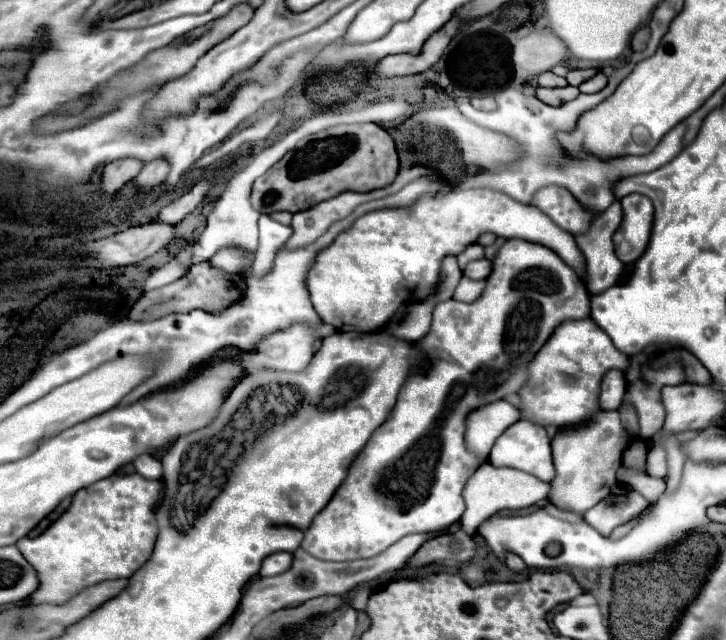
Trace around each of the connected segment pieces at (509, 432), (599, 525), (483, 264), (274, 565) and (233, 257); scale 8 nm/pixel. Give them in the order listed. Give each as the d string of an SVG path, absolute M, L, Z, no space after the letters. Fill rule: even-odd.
M519 420L517 424L509 426L499 440L495 442L491 454L489 454L489 462L493 466L509 466L509 468L517 468L523 472L529 472L533 476L537 476L539 480L551 482L555 476L555 468L553 468L553 458L551 458L551 438L547 436L545 428L531 424L529 420Z
M635 491L624 496L610 494L605 500L601 500L597 506L587 510L583 518L593 528L597 528L601 534L609 536L613 532L613 528L629 522L635 514L643 512L648 505L646 499Z
M487 258L475 260L475 262L467 264L467 268L465 268L463 274L469 276L469 278L473 278L473 280L485 280L491 274L491 260L487 260Z
M289 552L271 554L271 556L267 556L263 560L259 576L277 576L277 574L283 574L285 570L291 568L291 562L293 562L293 554L289 554Z
M225 248L225 250L217 252L209 262L211 262L213 266L223 268L225 272L235 274L235 272L243 270L243 268L249 264L249 258L247 258L243 252L239 252L237 248Z

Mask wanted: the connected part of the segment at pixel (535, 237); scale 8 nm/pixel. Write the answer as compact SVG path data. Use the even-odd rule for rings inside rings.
M453 190L447 194L427 194L409 208L373 210L361 216L357 222L353 222L351 228L341 232L327 248L323 248L315 256L305 278L311 304L325 324L335 326L341 332L347 332L347 330L377 332L389 322L389 318L397 312L399 306L409 302L409 296L411 296L411 302L415 302L415 296L417 296L417 302L429 298L429 294L439 284L443 258L459 256L461 250L465 250L469 244L477 244L477 238L485 232L493 232L495 236L501 236L501 238L521 238L527 242L547 246L553 252L557 252L557 256L561 256L561 260L565 260L565 264L569 264L579 276L585 274L585 260L573 236L557 228L557 224L553 224L553 220L549 220L549 216L545 216L539 208L525 206L493 190Z

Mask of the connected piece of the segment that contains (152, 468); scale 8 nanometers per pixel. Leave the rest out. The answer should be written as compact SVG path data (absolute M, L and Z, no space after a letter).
M139 456L135 460L135 470L137 470L137 474L141 474L149 480L161 480L161 472L163 472L161 462L155 460L155 456Z

